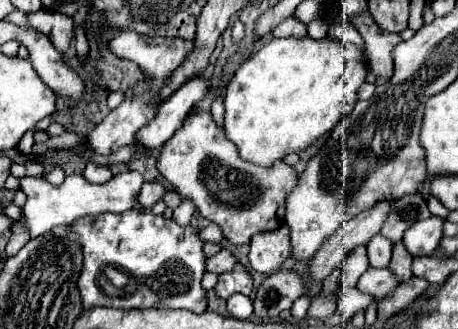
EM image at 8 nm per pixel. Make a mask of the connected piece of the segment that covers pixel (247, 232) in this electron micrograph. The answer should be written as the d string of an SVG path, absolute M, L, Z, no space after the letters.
M200 110L190 112L188 118L182 122L180 130L176 130L176 134L162 146L156 168L172 184L178 196L190 200L202 218L218 224L222 228L222 234L232 244L248 244L254 234L276 230L284 222L284 200L298 182L294 168L284 162L276 162L272 168L260 168L252 162L244 162L238 156L236 146L230 140L226 140L224 130L220 130L214 124L210 112Z

